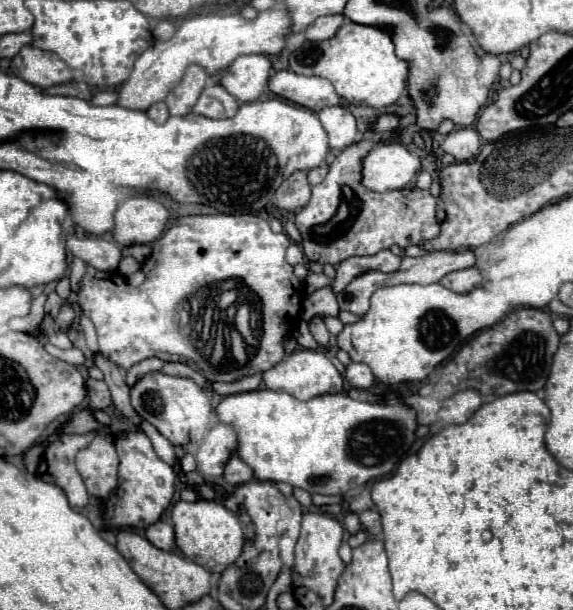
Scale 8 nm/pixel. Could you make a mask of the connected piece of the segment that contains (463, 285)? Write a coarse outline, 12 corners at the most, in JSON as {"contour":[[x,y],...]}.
{"contour":[[475,266],[451,272],[441,284],[453,292],[469,292],[483,278]]}

